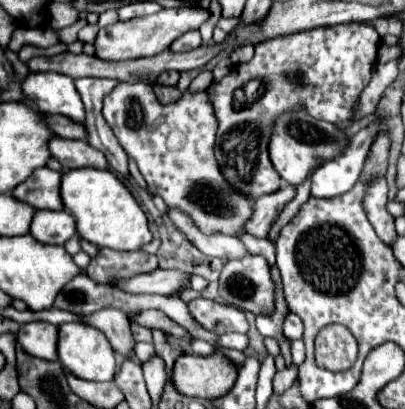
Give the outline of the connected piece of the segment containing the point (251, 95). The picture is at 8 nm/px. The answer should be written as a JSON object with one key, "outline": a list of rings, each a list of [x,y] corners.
{"outline":[[[366,22],[314,28],[282,36],[256,46],[250,62],[234,66],[222,80],[208,86],[208,98],[218,120],[216,160],[226,182],[240,194],[258,200],[282,186],[268,160],[268,132],[272,120],[286,110],[306,108],[310,116],[332,124],[344,124],[354,116],[354,104],[370,82],[380,36]]]}

